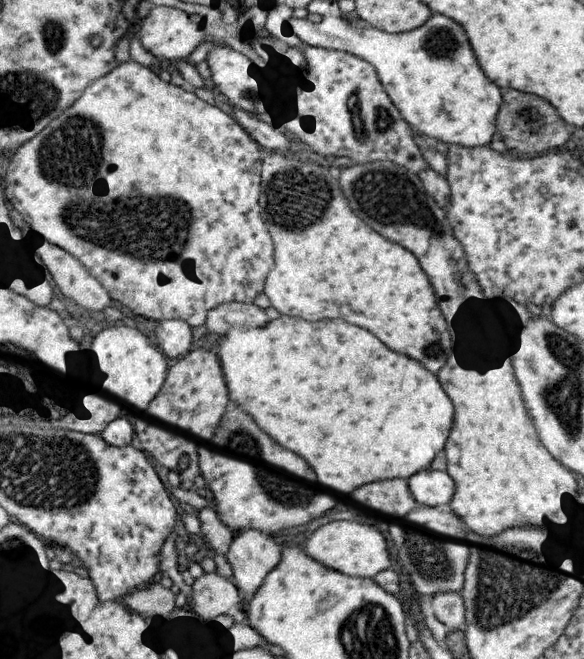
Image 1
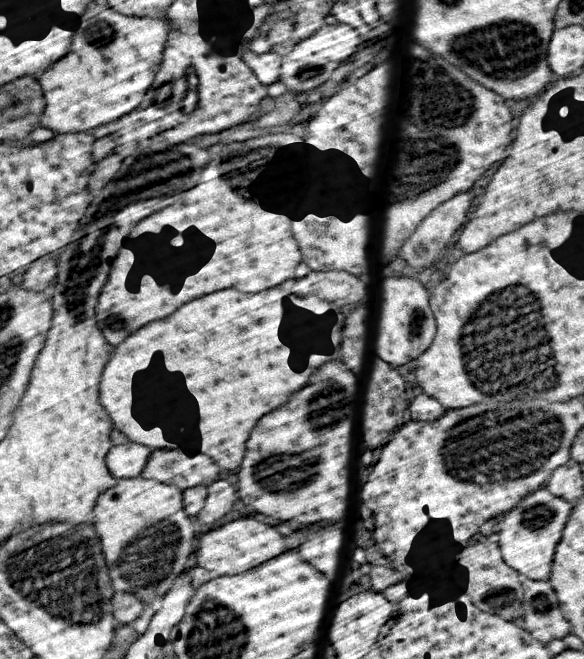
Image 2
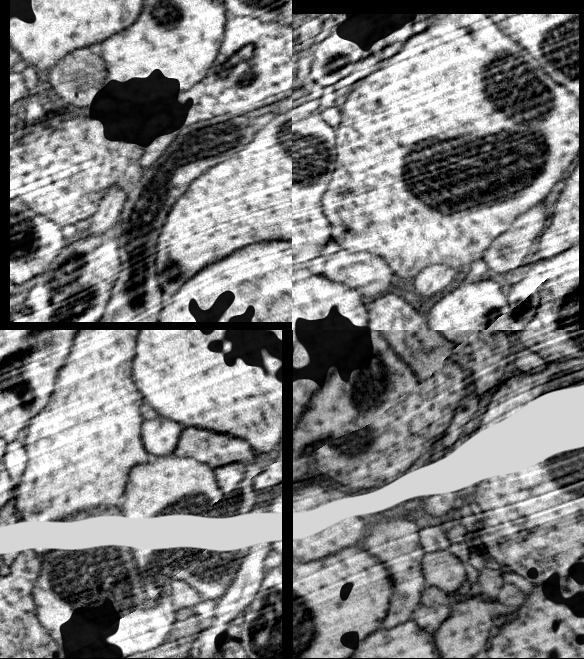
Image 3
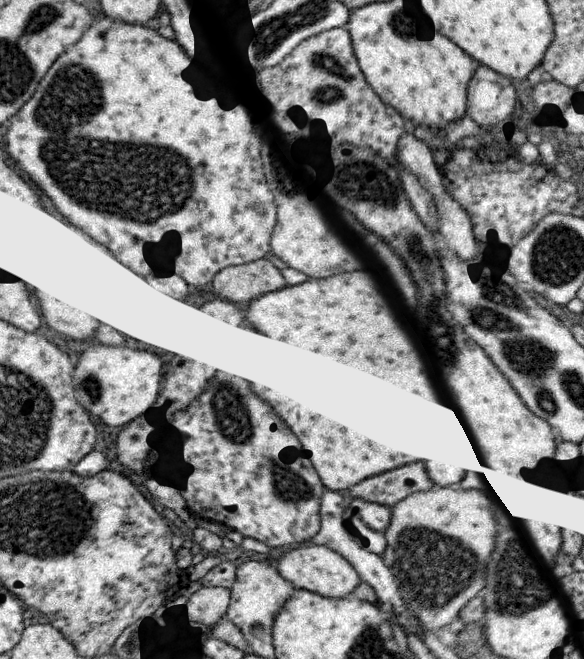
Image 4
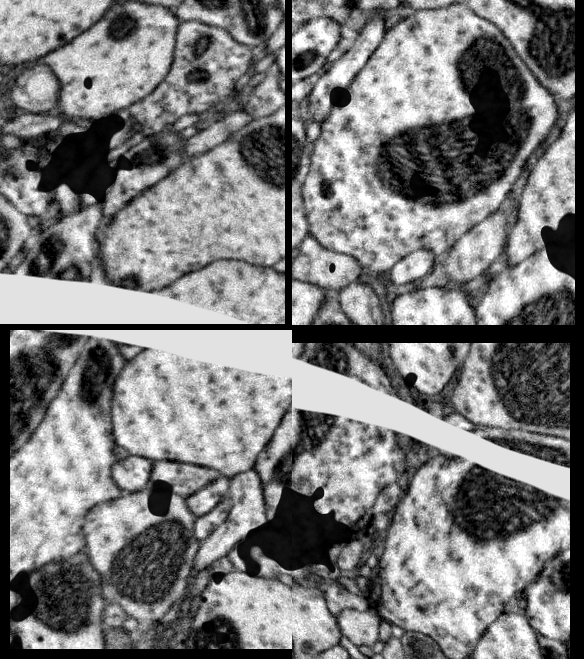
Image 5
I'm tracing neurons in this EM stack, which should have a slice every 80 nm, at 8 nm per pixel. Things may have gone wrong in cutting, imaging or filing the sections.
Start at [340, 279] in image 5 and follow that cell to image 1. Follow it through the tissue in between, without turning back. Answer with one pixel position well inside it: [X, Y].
[249, 316]

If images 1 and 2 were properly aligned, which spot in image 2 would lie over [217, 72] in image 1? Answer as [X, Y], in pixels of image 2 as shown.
[351, 43]

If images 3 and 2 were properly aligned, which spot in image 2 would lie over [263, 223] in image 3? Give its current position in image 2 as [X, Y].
[211, 274]

